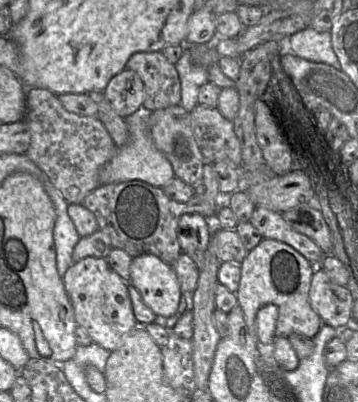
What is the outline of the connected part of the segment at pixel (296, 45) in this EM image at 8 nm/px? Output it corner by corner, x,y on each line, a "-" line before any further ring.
308,27
289,38
288,50
300,58
341,70
341,64
332,47
330,32
318,32

